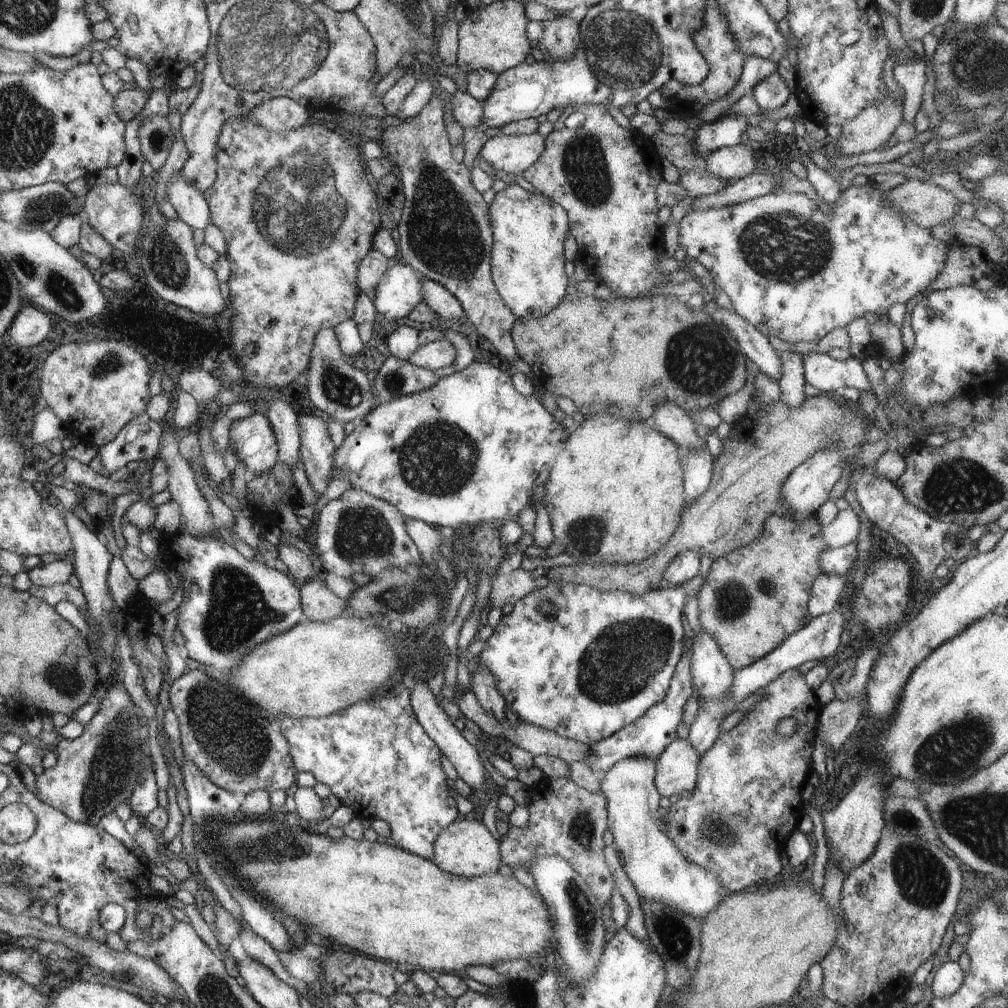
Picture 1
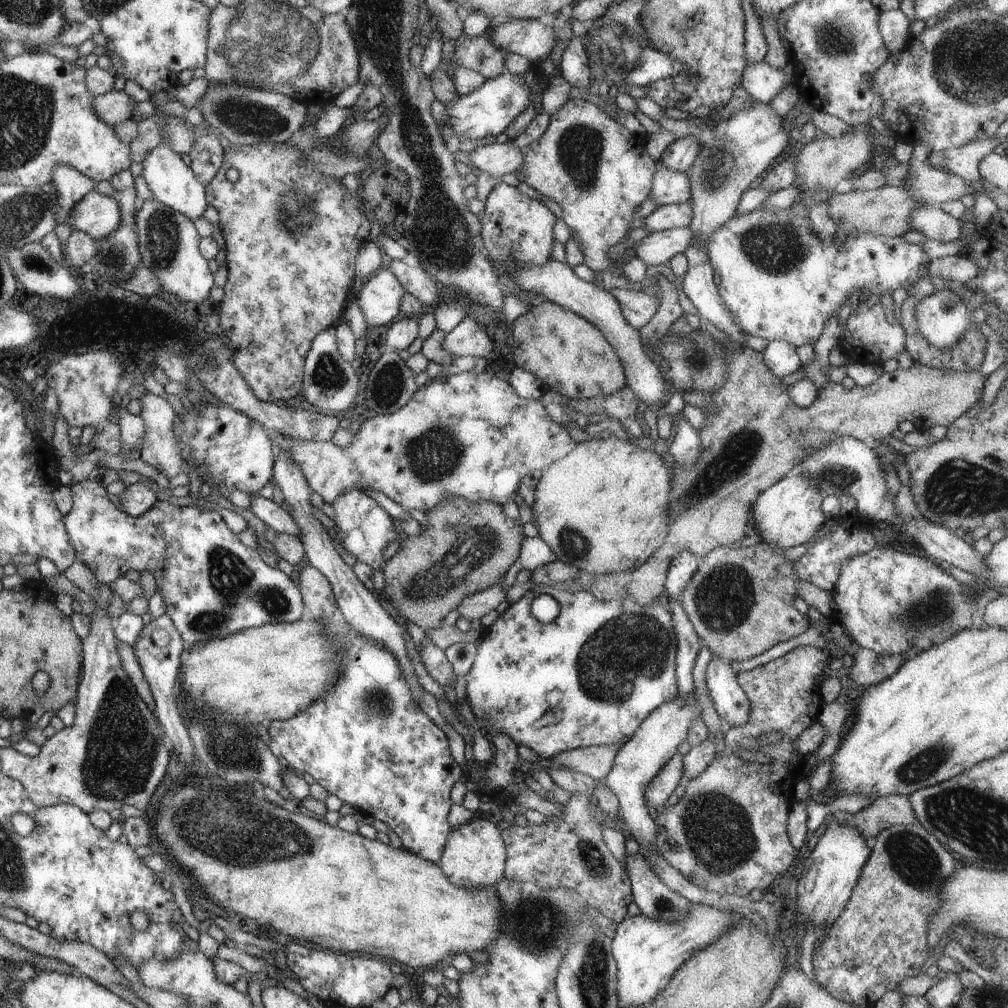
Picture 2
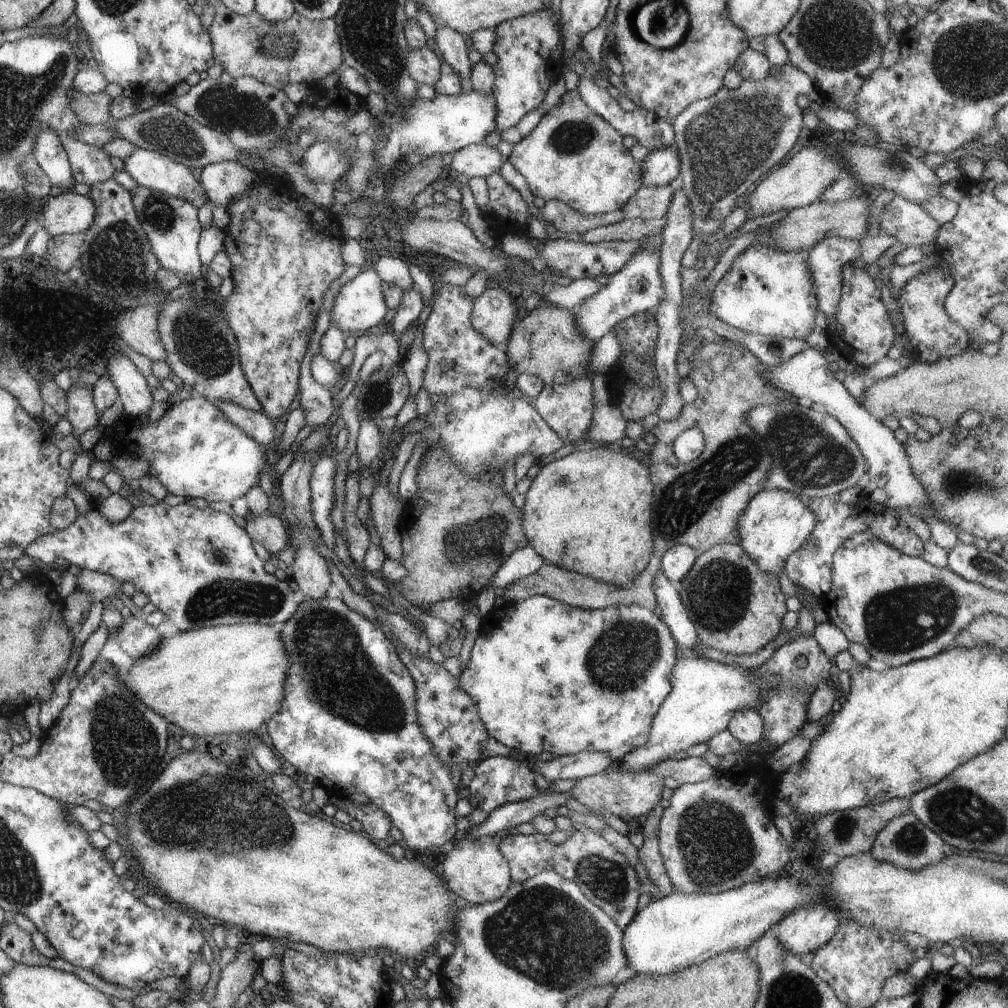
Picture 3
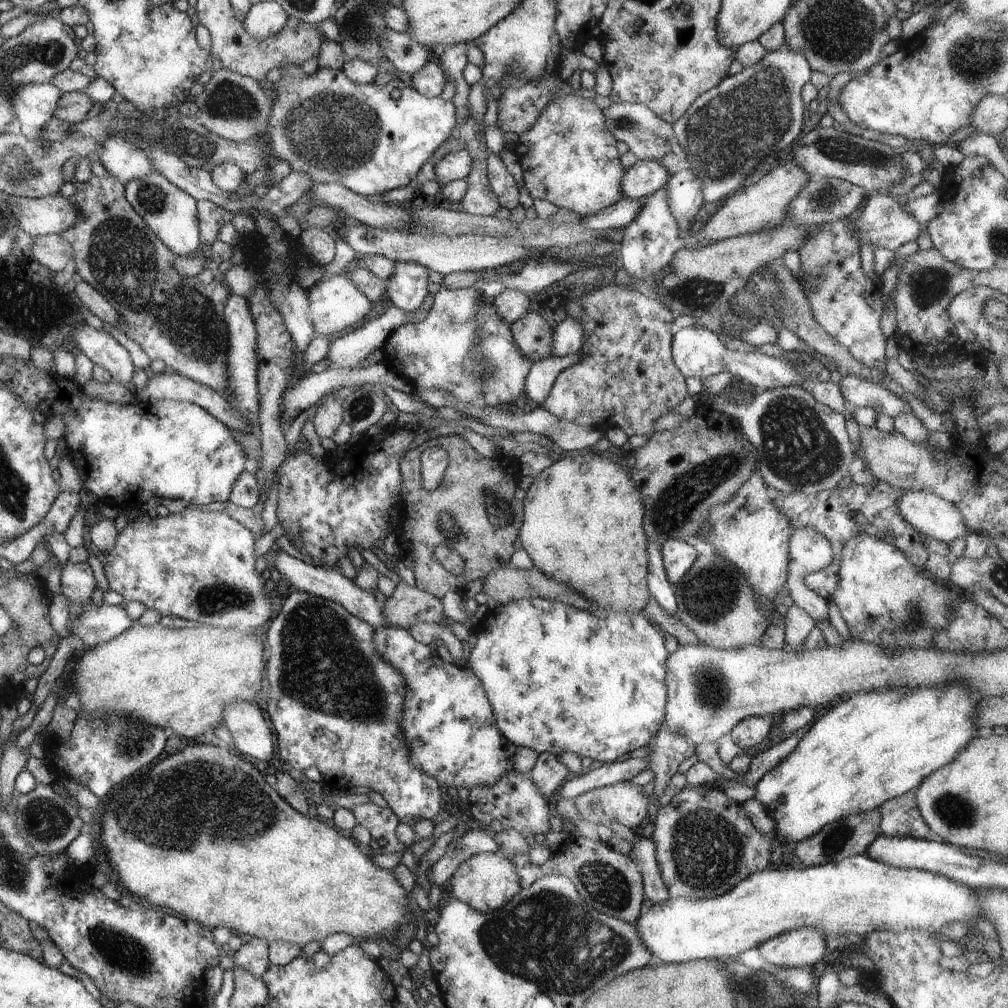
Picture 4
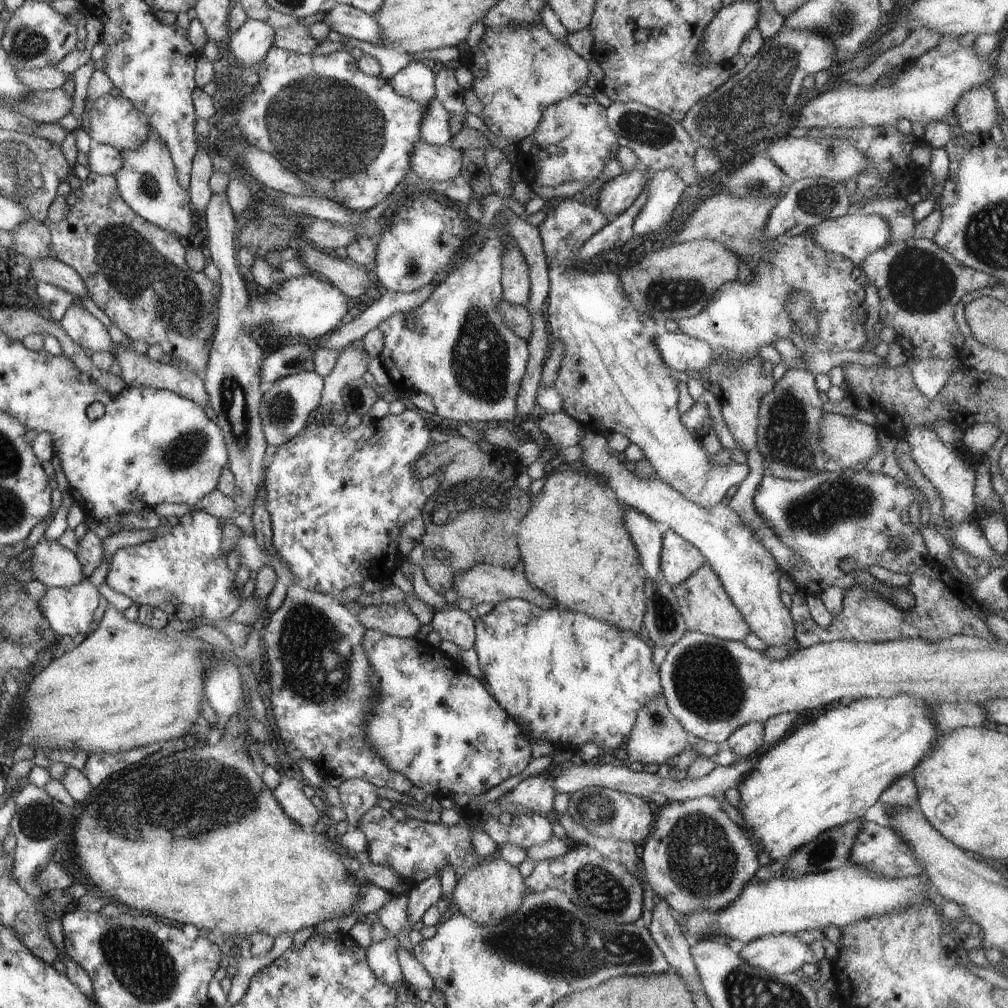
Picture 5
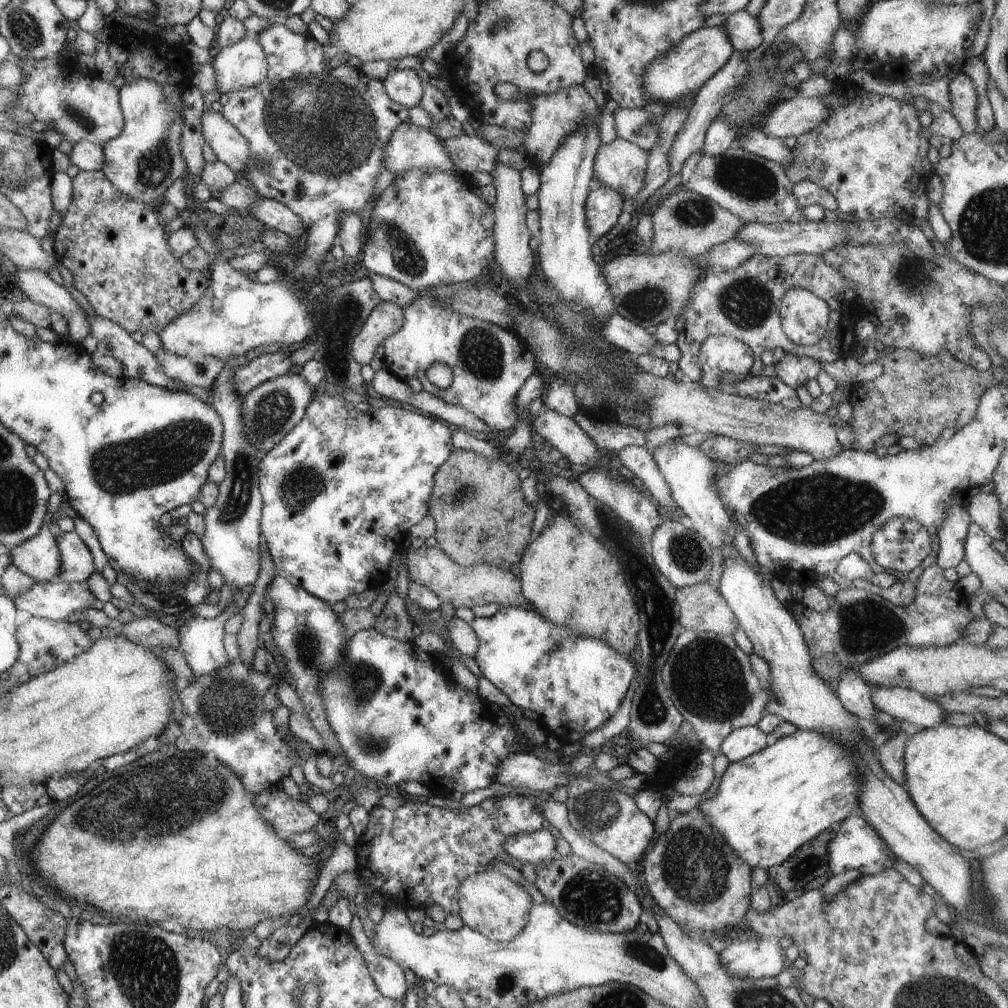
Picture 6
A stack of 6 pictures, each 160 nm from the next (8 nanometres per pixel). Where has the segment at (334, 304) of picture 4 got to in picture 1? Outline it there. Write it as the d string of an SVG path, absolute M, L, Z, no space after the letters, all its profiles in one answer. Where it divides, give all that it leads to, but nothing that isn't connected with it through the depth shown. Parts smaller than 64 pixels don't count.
M396 260L381 276L381 282L376 285L374 292L374 306L378 314L388 320L400 320L420 302L422 302L423 283L421 274L414 268Z

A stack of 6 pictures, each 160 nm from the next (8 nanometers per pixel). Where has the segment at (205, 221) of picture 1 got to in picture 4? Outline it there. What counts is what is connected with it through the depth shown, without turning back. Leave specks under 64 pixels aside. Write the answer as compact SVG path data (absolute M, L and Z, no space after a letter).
M108 137L101 145L99 161L108 174L124 182L156 171L143 149L120 137Z

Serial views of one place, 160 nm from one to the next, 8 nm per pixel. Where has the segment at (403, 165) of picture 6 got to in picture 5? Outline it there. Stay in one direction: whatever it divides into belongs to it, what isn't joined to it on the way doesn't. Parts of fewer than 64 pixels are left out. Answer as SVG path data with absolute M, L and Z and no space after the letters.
M420 139L413 148L409 160L409 170L414 176L440 182L454 179L462 170L463 151L450 143L433 145Z

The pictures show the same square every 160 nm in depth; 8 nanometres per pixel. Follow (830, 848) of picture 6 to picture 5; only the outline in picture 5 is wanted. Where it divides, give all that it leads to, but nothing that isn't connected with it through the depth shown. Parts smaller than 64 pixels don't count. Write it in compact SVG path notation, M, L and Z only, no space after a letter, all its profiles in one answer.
M865 819L860 820L860 822L861 829L856 835L849 858L852 863L858 865L858 868L892 879L924 875L924 869L919 865L910 848L907 847L907 844L896 831Z

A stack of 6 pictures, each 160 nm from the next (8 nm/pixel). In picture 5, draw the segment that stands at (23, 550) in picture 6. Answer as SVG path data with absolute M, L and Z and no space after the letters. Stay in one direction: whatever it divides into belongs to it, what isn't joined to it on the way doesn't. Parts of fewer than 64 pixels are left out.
M48 535L37 542L33 547L32 558L27 562L24 569L30 570L33 578L47 587L69 587L82 582L82 579L86 579L78 557L70 549L60 545L56 538L49 538L50 536Z

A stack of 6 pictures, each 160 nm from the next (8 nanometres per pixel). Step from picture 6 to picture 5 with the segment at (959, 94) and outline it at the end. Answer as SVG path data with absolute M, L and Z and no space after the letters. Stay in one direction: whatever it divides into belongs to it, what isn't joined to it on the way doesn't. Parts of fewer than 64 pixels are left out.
M988 84L972 87L971 91L964 93L953 108L953 113L958 118L958 126L965 133L984 136L988 135L1001 116L993 90Z

